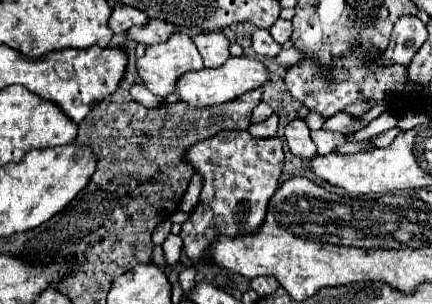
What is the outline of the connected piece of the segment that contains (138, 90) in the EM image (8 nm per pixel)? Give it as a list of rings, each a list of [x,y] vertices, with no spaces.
[[[132,85],[132,87],[130,87],[130,95],[132,95],[132,99],[134,99],[136,103],[140,103],[140,105],[144,105],[144,107],[148,107],[148,109],[162,105],[162,101],[164,101],[164,99],[148,93],[148,89],[144,89],[144,85]]]

